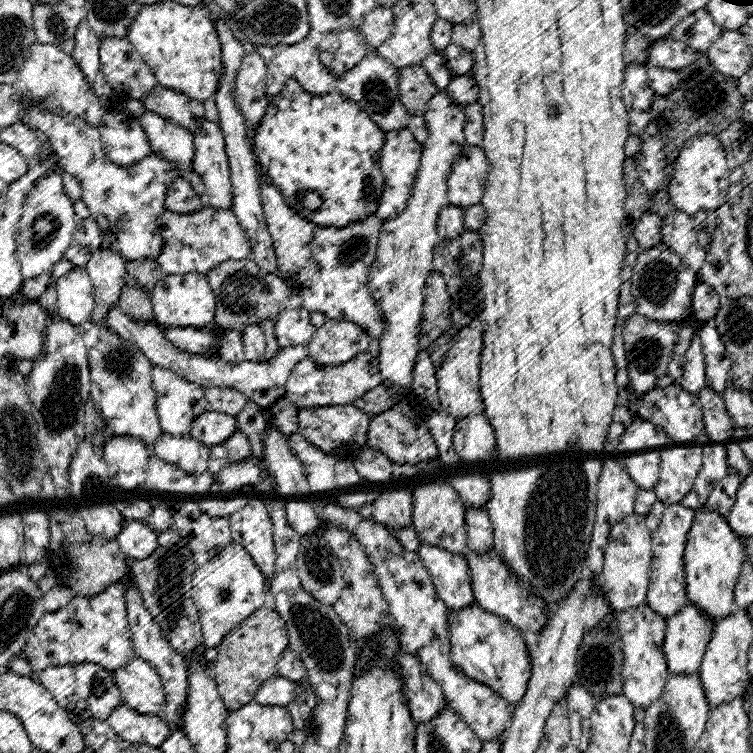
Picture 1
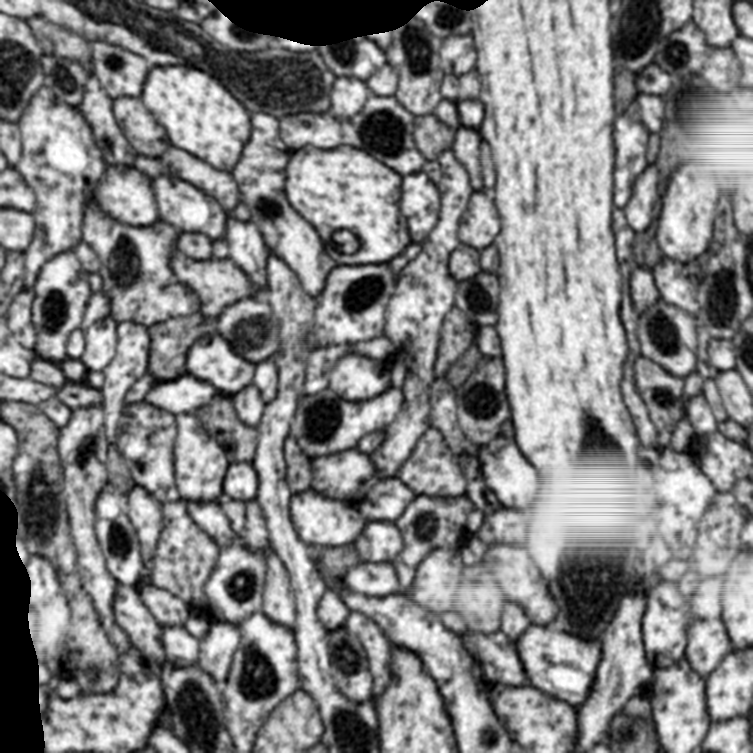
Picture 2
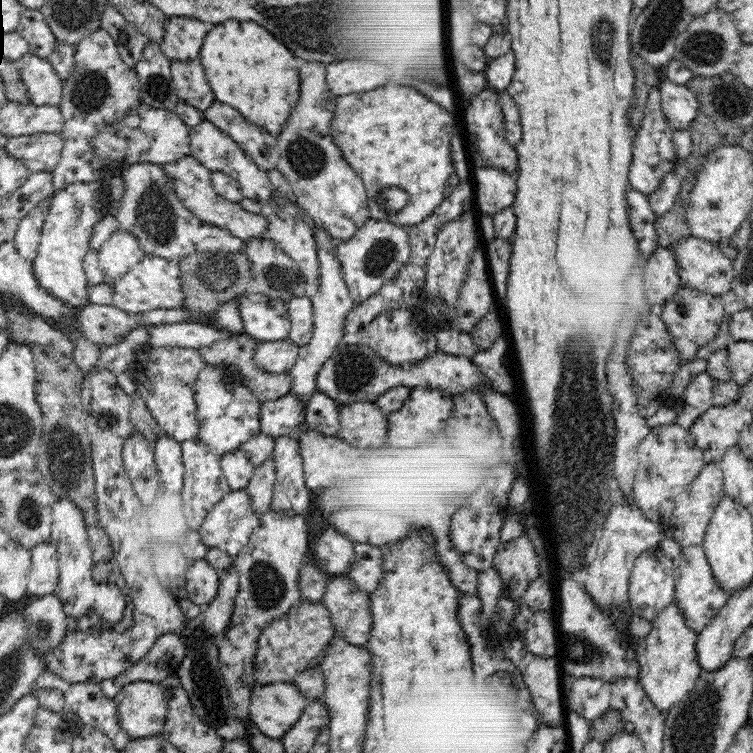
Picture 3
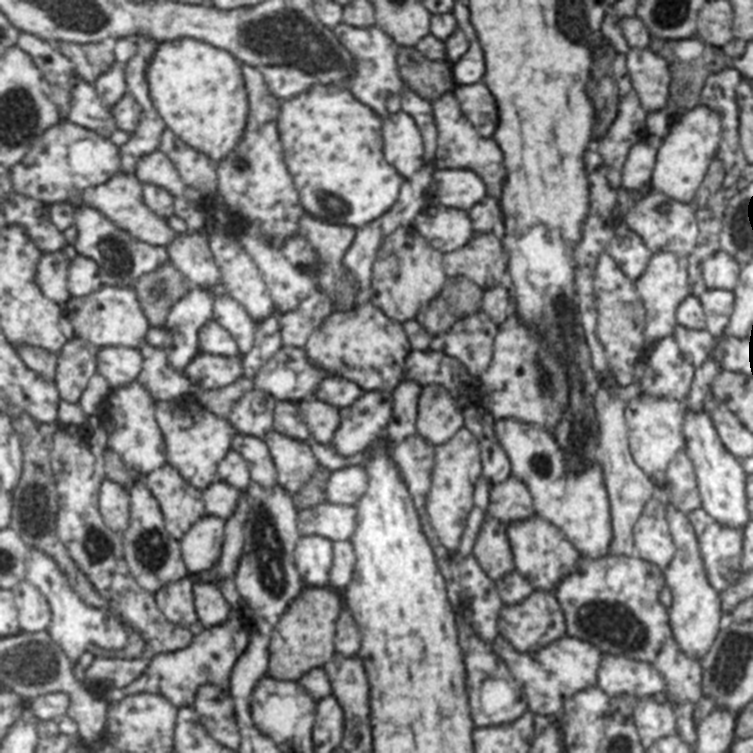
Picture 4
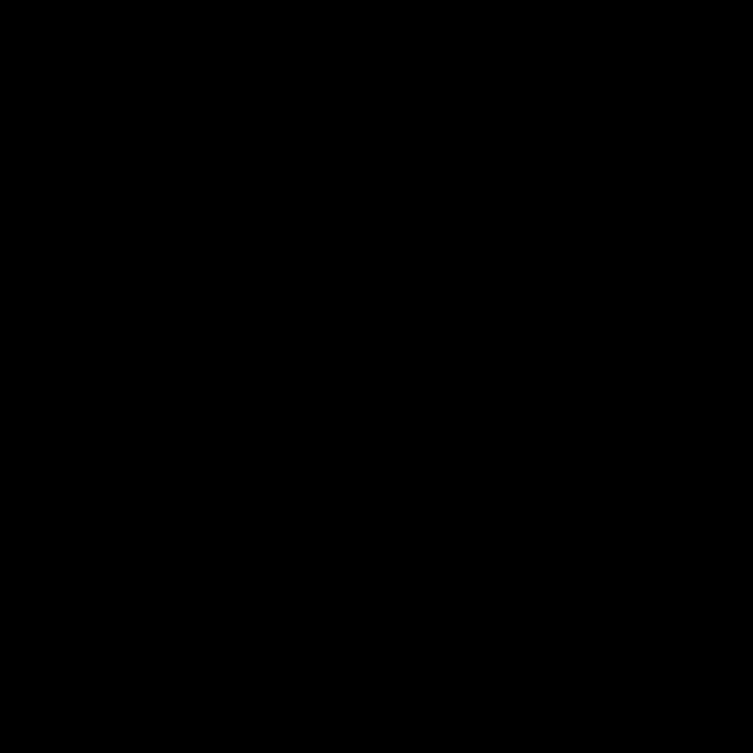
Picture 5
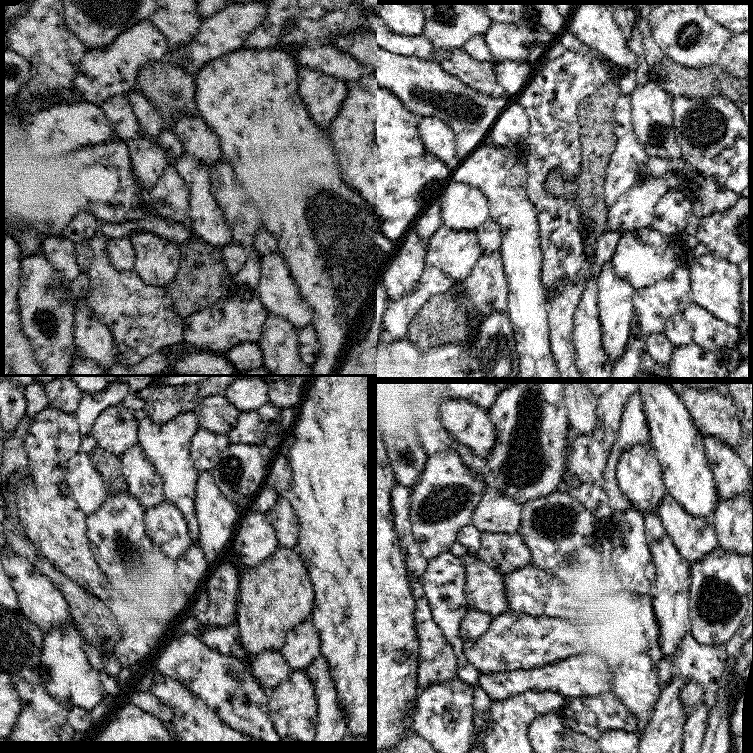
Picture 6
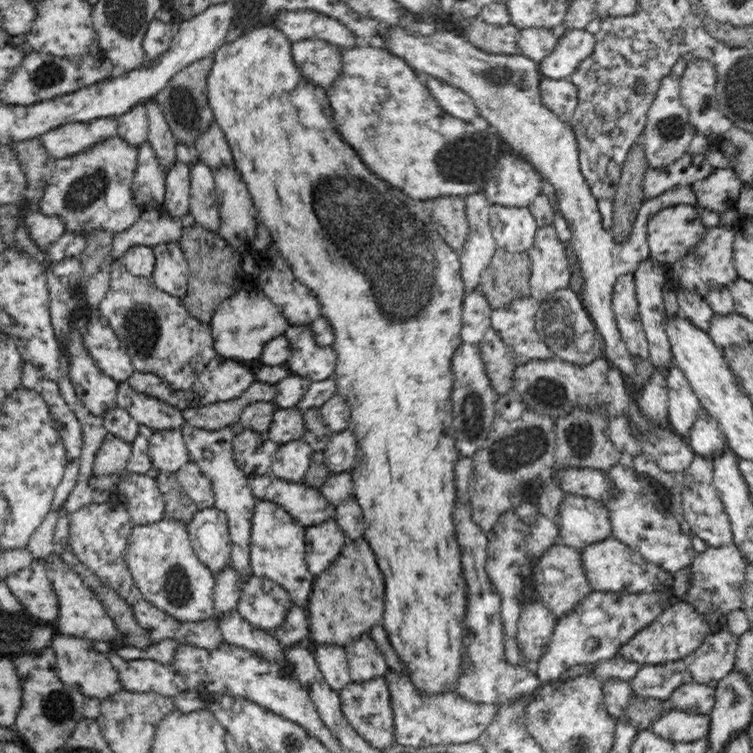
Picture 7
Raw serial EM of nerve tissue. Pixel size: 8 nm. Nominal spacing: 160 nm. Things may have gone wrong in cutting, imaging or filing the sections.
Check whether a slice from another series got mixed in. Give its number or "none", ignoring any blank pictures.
none

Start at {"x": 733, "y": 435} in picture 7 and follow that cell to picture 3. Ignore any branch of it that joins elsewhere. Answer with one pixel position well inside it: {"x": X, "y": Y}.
{"x": 729, "y": 539}

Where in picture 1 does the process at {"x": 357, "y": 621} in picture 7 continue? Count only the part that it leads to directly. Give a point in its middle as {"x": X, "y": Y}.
{"x": 248, "y": 656}

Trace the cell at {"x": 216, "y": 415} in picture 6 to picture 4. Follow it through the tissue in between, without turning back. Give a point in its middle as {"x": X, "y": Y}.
{"x": 263, "y": 472}

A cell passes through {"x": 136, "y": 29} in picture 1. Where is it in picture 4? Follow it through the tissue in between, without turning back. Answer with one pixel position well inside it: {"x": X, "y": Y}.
{"x": 198, "y": 91}

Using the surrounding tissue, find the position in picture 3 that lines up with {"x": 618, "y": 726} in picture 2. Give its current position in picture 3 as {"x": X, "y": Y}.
{"x": 589, "y": 689}

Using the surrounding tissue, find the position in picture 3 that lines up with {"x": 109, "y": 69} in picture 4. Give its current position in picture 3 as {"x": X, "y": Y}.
{"x": 187, "y": 49}

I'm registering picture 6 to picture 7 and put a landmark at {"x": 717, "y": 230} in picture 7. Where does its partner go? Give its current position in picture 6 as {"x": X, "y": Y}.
{"x": 683, "y": 258}

